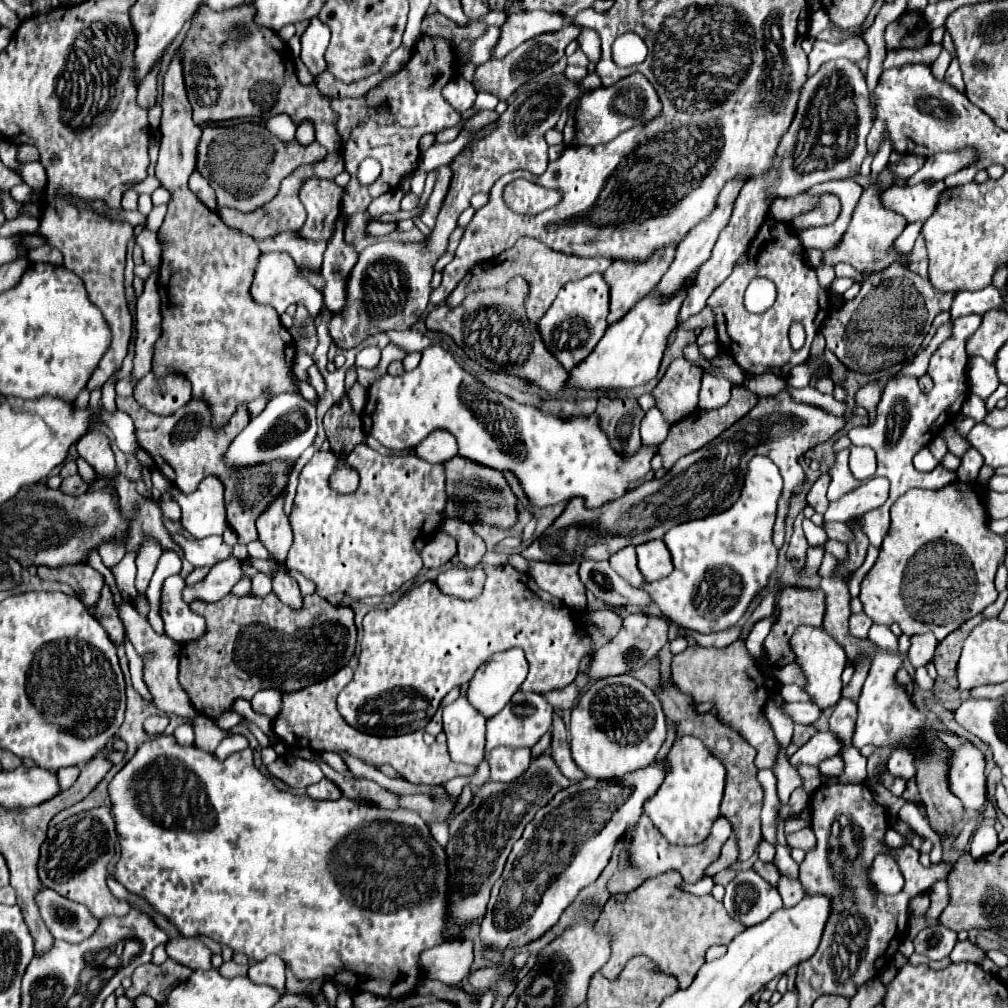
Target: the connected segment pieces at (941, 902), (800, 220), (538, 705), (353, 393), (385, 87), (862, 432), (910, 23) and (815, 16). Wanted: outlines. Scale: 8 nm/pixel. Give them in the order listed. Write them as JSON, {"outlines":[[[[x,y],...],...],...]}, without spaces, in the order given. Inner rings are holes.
{"outlines":[[[[938,881],[930,887],[930,909],[928,909],[928,917],[930,919],[936,919],[938,915],[942,915],[944,907],[948,905],[948,887],[946,887],[946,881]]],[[[826,193],[820,199],[820,205],[816,209],[812,209],[810,213],[798,215],[796,219],[792,219],[790,223],[794,225],[794,229],[808,229],[808,227],[820,227],[820,225],[830,225],[836,221],[840,213],[840,201],[836,195]]],[[[516,693],[510,703],[494,717],[486,721],[486,751],[506,745],[506,747],[532,747],[552,725],[552,705],[538,693]]],[[[354,383],[348,391],[348,397],[350,397],[350,403],[352,403],[352,409],[356,413],[362,413],[364,409],[364,403],[366,403],[366,389],[362,389],[362,385]]],[[[424,37],[416,43],[414,55],[404,65],[404,69],[398,71],[394,77],[382,81],[374,89],[370,89],[366,97],[332,101],[334,111],[340,115],[338,133],[342,137],[346,171],[352,177],[342,197],[342,213],[352,215],[356,211],[366,211],[376,197],[396,189],[404,179],[404,175],[418,167],[420,137],[426,133],[440,133],[444,129],[456,127],[462,121],[462,115],[454,111],[444,99],[438,97],[438,87],[442,87],[448,81],[448,77],[444,77],[446,73],[438,71],[454,71],[452,63],[454,63],[454,51],[446,41],[440,39],[430,41],[428,37]],[[366,157],[380,161],[382,171],[374,183],[360,185],[358,165]]],[[[966,315],[966,317],[952,319],[952,335],[934,351],[930,365],[928,365],[928,375],[934,381],[934,387],[930,393],[920,391],[916,377],[894,379],[884,387],[882,399],[876,409],[876,423],[874,425],[858,425],[848,431],[852,445],[868,445],[876,451],[878,469],[874,475],[886,476],[886,479],[890,481],[890,497],[882,507],[874,509],[870,513],[864,513],[862,517],[854,517],[849,520],[849,522],[857,523],[868,537],[869,543],[877,548],[880,548],[889,531],[890,507],[898,497],[902,497],[902,493],[906,493],[912,487],[942,489],[944,485],[956,481],[956,471],[948,471],[942,465],[938,465],[930,473],[916,471],[912,465],[912,457],[920,451],[920,447],[926,447],[948,421],[952,421],[960,413],[960,407],[968,393],[966,341],[968,341],[970,333],[974,333],[978,329],[980,321],[982,321],[982,315]]],[[[906,11],[886,27],[884,39],[886,51],[922,49],[930,43],[930,25],[926,25],[924,15],[916,11]]],[[[824,8],[813,12],[810,15],[810,31],[809,31],[809,24],[808,24],[808,35],[811,37],[816,37],[819,33],[824,31],[828,28],[828,23],[830,24],[830,18],[828,13]]]]}

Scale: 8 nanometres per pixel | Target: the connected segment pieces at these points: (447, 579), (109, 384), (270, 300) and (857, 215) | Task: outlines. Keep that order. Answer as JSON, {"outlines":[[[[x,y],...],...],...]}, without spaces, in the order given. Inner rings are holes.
{"outlines":[[[[454,567],[445,572],[441,572],[436,577],[436,585],[442,593],[448,593],[458,599],[474,599],[478,593],[482,593],[484,587],[484,571],[482,567],[472,567],[472,569],[462,569]]],[[[114,375],[106,381],[106,385],[102,387],[102,407],[104,407],[104,411],[108,411],[108,413],[116,413],[118,409],[116,409],[116,405],[114,405],[114,399],[116,399],[116,393],[114,393]]],[[[280,251],[260,253],[256,269],[254,269],[252,297],[258,303],[272,305],[278,313],[284,313],[286,307],[292,303],[302,303],[315,319],[322,309],[322,295],[308,281],[302,281],[302,277],[298,277],[298,273],[294,273],[294,269],[298,269],[298,265],[288,253],[280,253]]],[[[870,185],[856,209],[854,209],[854,215],[852,215],[852,221],[848,225],[848,231],[842,239],[842,243],[836,247],[836,249],[830,249],[830,251],[824,251],[824,263],[822,267],[818,267],[818,283],[824,287],[824,289],[830,289],[832,285],[832,267],[840,261],[844,263],[850,263],[856,271],[868,271],[868,273],[874,273],[874,271],[880,271],[880,269],[872,269],[876,261],[882,261],[888,257],[888,251],[892,247],[892,241],[904,231],[906,227],[906,219],[902,215],[894,215],[890,211],[886,211],[880,203],[880,193],[878,193],[878,187],[876,185]]]]}

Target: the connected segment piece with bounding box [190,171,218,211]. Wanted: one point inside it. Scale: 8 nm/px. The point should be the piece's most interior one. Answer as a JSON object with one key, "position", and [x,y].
{"position":[199,186]}

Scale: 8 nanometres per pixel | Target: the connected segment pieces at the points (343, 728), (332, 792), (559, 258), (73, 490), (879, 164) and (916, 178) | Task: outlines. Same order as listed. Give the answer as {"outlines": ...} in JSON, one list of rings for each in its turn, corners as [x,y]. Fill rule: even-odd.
{"outlines":[[[[344,667],[344,669],[336,671],[332,677],[324,679],[312,687],[306,687],[306,689],[294,691],[294,693],[284,693],[280,715],[274,719],[274,725],[272,725],[274,735],[290,747],[316,745],[310,749],[314,749],[318,753],[324,753],[324,751],[338,753],[338,755],[348,753],[372,767],[390,763],[410,783],[446,785],[446,781],[450,781],[458,775],[470,777],[476,773],[476,767],[452,761],[444,743],[426,745],[422,739],[424,737],[422,731],[414,731],[410,735],[398,735],[398,737],[378,737],[378,735],[366,735],[366,733],[350,727],[336,709],[336,697],[350,683],[350,677],[352,677],[352,669]]],[[[322,779],[322,781],[318,781],[318,783],[314,783],[314,785],[310,785],[308,789],[306,789],[306,793],[312,797],[312,799],[318,799],[318,801],[322,801],[322,799],[340,799],[342,797],[342,793],[340,793],[340,789],[332,783],[332,781],[328,781],[328,779]]],[[[524,237],[524,239],[518,239],[518,243],[510,251],[502,251],[498,257],[492,257],[492,259],[480,263],[478,267],[472,267],[470,273],[450,293],[446,305],[452,309],[458,303],[462,303],[466,295],[470,295],[474,291],[504,287],[510,279],[514,279],[514,277],[520,275],[528,283],[528,287],[530,287],[530,293],[528,293],[528,297],[524,301],[526,317],[530,317],[532,323],[538,323],[542,319],[542,315],[546,313],[546,309],[550,309],[552,301],[558,295],[558,289],[564,283],[576,281],[576,279],[584,279],[586,275],[592,275],[592,273],[602,273],[608,265],[610,265],[608,259],[582,259],[582,257],[574,257],[574,255],[564,255],[564,253],[552,251],[550,247],[542,245],[536,239]]],[[[80,475],[66,477],[66,479],[62,481],[62,485],[60,485],[60,491],[62,491],[64,495],[72,495],[72,497],[78,497],[78,495],[86,493],[86,491],[90,489],[90,485],[84,483],[84,481],[82,481],[82,485],[78,485],[78,477],[80,477]],[[78,489],[80,489],[80,491],[78,491]],[[82,489],[84,489],[84,491],[82,491]]],[[[884,143],[882,147],[880,147],[880,151],[878,151],[878,155],[874,157],[874,161],[872,161],[872,179],[876,179],[882,171],[884,171],[884,167],[886,167],[886,163],[888,163],[888,157],[890,157],[890,145],[888,143]]],[[[964,149],[964,151],[958,151],[958,153],[930,155],[930,157],[926,157],[924,167],[918,173],[914,173],[912,177],[906,179],[906,187],[916,185],[924,179],[944,179],[946,175],[956,173],[964,165],[970,165],[974,161],[974,157],[976,157],[976,153],[972,149]]]]}

